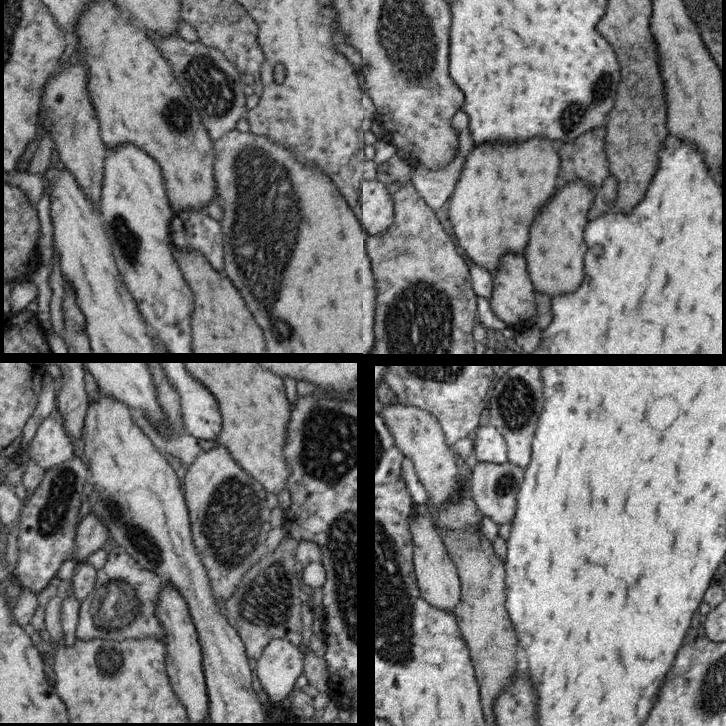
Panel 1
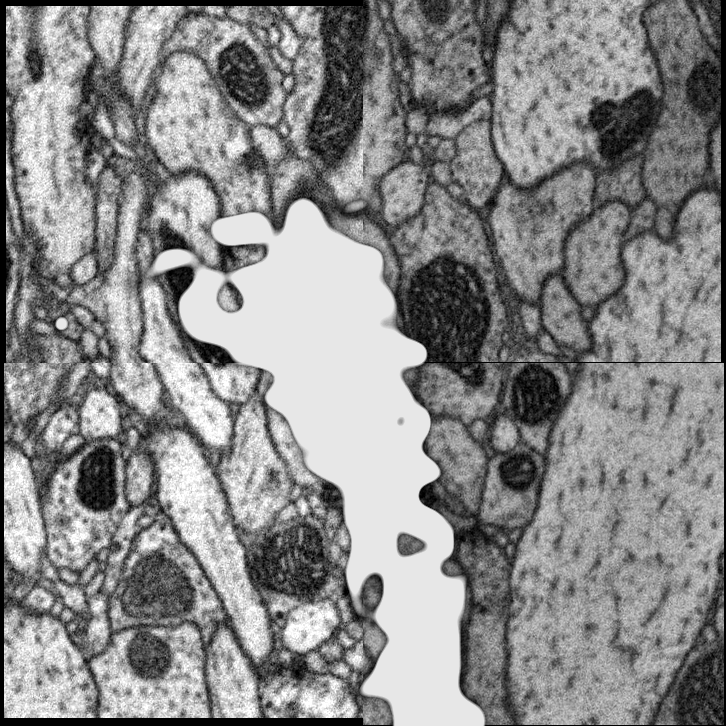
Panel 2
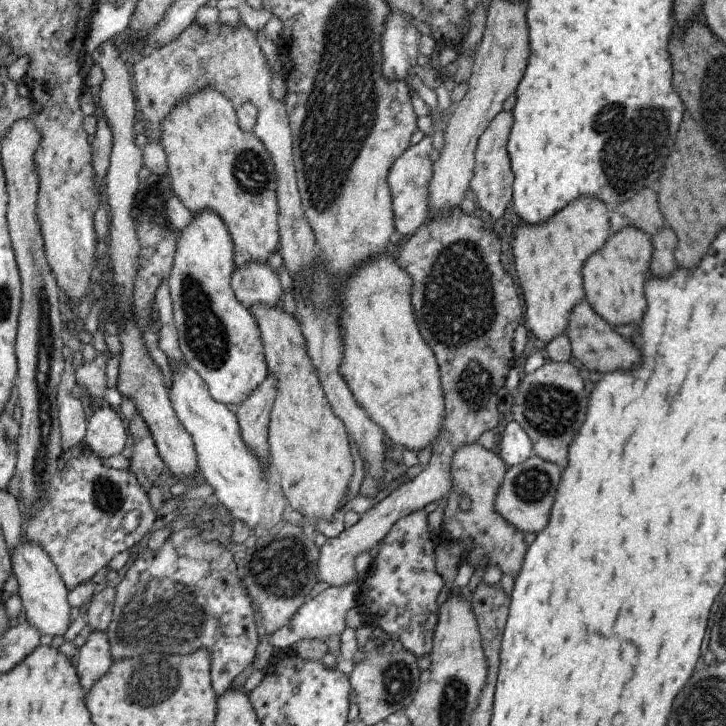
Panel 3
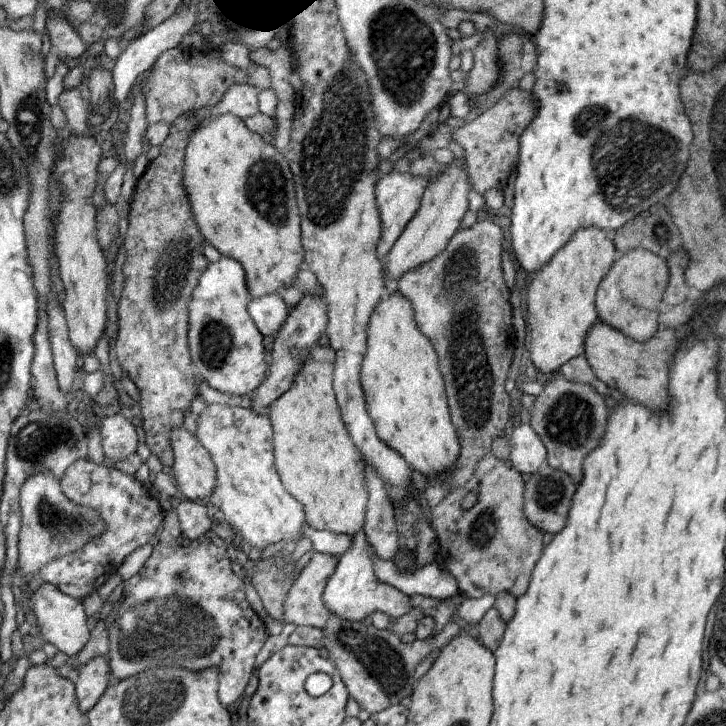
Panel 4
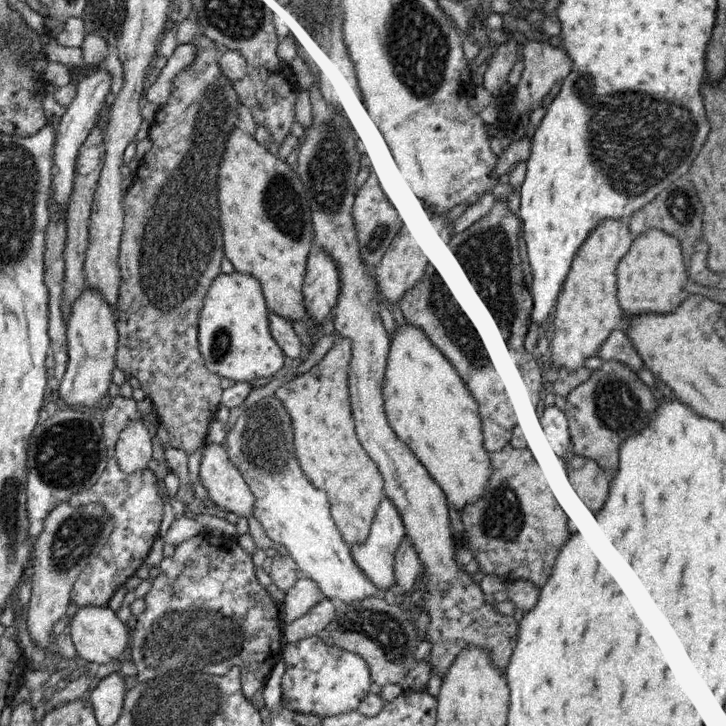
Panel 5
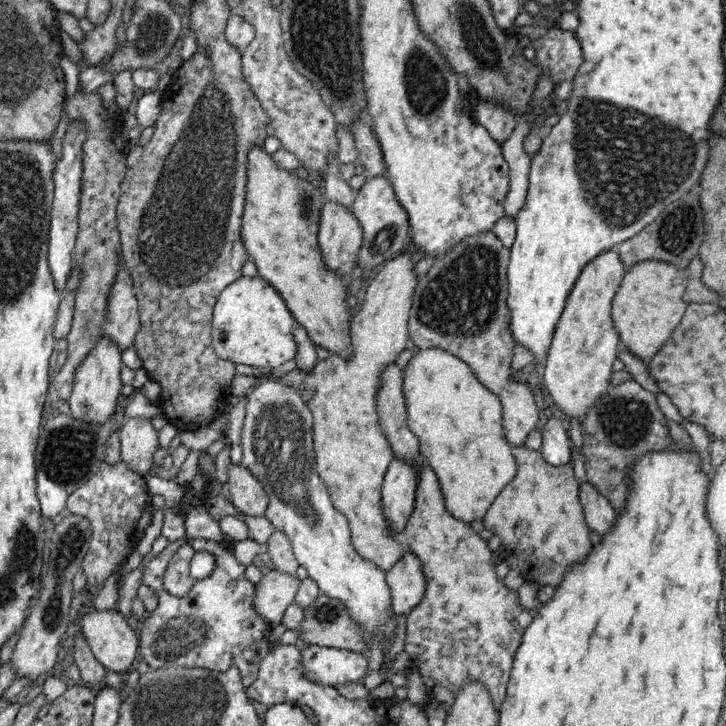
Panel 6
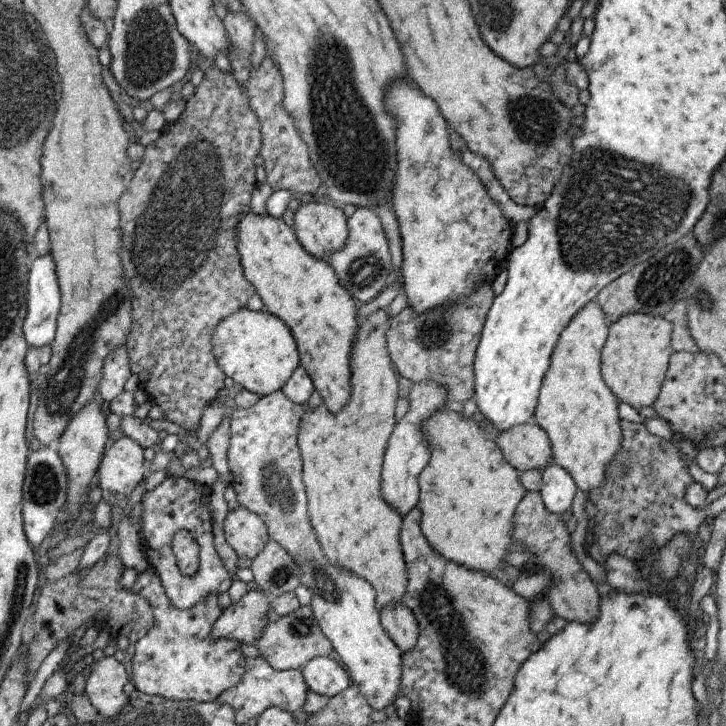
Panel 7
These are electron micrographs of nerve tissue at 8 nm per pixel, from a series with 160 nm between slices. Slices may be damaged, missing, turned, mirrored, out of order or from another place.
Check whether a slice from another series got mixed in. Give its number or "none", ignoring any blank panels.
none

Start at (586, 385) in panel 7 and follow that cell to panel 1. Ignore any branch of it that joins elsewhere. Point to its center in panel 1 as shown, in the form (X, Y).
(494, 199)

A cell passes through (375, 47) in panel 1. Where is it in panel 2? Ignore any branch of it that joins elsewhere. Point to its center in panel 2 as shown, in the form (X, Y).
(431, 9)

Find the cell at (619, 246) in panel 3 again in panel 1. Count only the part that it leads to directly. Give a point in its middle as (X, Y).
(555, 248)

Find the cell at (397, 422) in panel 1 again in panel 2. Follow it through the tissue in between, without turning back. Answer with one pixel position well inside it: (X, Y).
(459, 464)

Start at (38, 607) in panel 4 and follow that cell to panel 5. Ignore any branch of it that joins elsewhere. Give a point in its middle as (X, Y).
(97, 635)

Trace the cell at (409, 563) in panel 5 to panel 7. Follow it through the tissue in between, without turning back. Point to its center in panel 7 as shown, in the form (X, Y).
(399, 621)

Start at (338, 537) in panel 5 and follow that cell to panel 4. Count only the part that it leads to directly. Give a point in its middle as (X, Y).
(248, 492)

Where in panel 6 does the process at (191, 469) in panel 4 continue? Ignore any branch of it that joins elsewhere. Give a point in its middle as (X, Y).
(246, 494)

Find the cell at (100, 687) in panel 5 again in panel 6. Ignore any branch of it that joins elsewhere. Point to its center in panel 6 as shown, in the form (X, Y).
(107, 704)

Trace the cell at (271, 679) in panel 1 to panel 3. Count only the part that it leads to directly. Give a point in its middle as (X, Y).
(324, 616)

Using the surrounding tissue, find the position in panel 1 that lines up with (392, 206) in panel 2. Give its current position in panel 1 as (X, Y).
(364, 218)

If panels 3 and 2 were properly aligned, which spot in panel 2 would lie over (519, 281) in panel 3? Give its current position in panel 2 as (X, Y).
(513, 280)

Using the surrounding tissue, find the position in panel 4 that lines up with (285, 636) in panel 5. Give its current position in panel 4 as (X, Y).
(264, 648)

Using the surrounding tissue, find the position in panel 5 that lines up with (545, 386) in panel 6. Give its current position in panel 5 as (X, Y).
(554, 382)

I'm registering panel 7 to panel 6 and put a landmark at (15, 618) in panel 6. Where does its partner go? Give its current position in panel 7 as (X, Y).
(0, 632)

